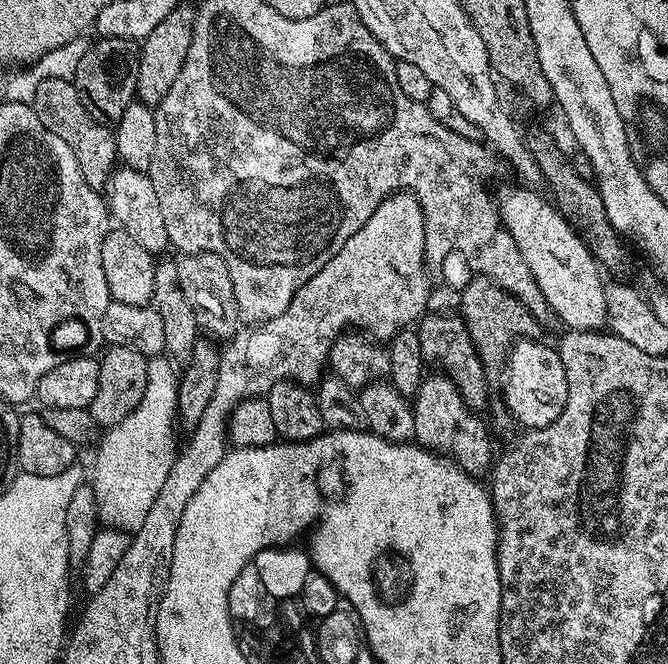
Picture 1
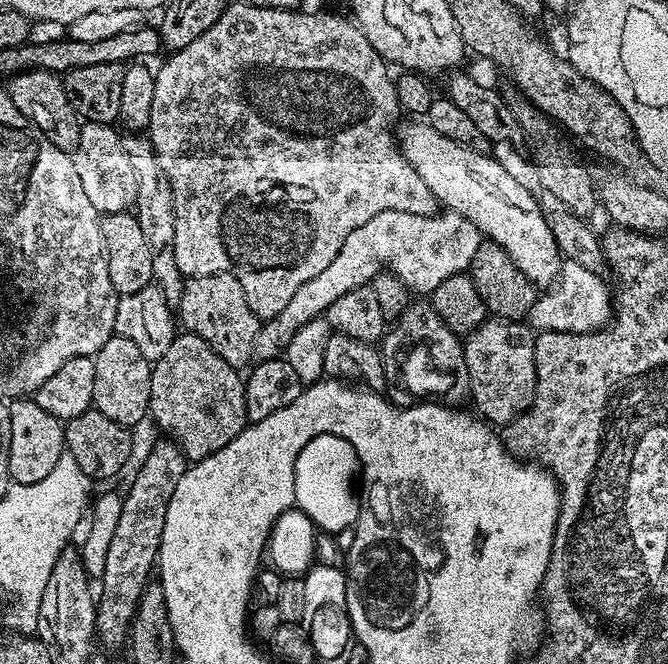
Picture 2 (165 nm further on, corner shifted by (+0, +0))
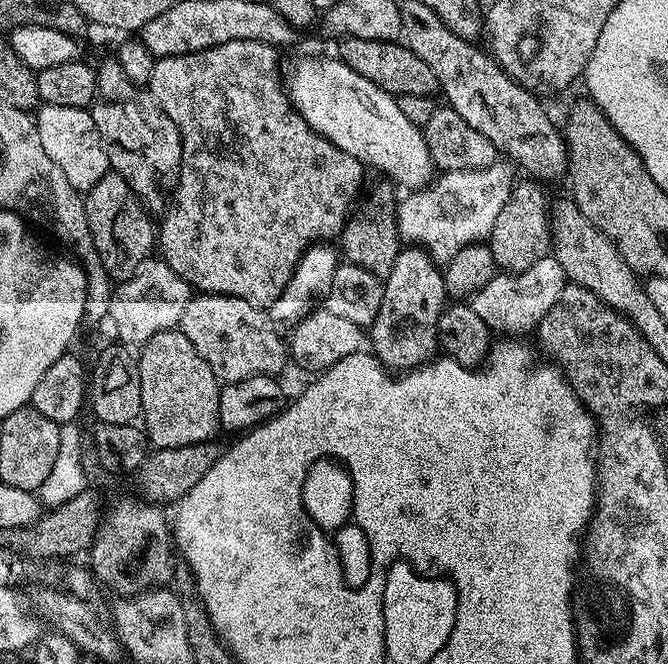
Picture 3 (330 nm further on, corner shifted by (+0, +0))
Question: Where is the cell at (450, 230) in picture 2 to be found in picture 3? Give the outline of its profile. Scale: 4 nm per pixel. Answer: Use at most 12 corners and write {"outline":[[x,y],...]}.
{"outline":[[511,163],[445,172],[396,204],[401,241],[440,266],[487,241]]}

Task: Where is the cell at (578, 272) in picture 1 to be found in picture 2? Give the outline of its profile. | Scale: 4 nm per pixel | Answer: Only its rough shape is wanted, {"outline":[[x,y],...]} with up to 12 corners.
{"outline":[[426,122],[398,132],[447,211],[474,222],[532,284],[562,253],[539,199],[495,155]]}

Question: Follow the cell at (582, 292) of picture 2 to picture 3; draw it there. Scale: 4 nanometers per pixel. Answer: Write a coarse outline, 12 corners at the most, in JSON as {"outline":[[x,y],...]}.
{"outline":[[548,255],[497,274],[470,297],[493,333],[524,334],[566,287]]}

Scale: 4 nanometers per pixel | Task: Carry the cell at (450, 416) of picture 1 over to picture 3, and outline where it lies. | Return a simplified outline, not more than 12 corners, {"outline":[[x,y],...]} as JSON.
{"outline":[[419,246],[383,277],[370,348],[389,370],[437,355],[444,274]]}

